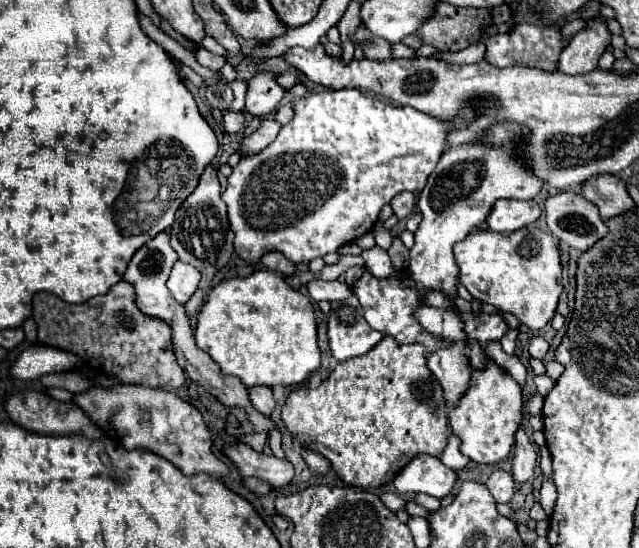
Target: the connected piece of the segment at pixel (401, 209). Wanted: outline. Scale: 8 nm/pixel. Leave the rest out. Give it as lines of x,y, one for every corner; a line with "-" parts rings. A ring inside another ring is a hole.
400,192
400,196
392,198
390,206
398,218
408,218
416,210
416,198
412,192

